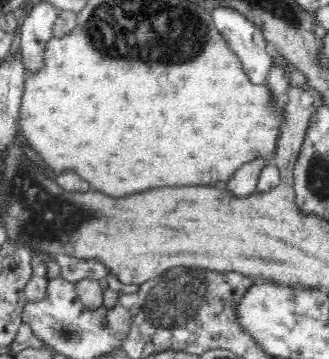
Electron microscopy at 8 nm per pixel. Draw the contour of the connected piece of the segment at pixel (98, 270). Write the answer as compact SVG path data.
M61 255L54 258L59 267L59 276L69 280L73 285L79 281L89 278L91 280L103 281L107 279L108 269L96 261L83 261L71 256Z

